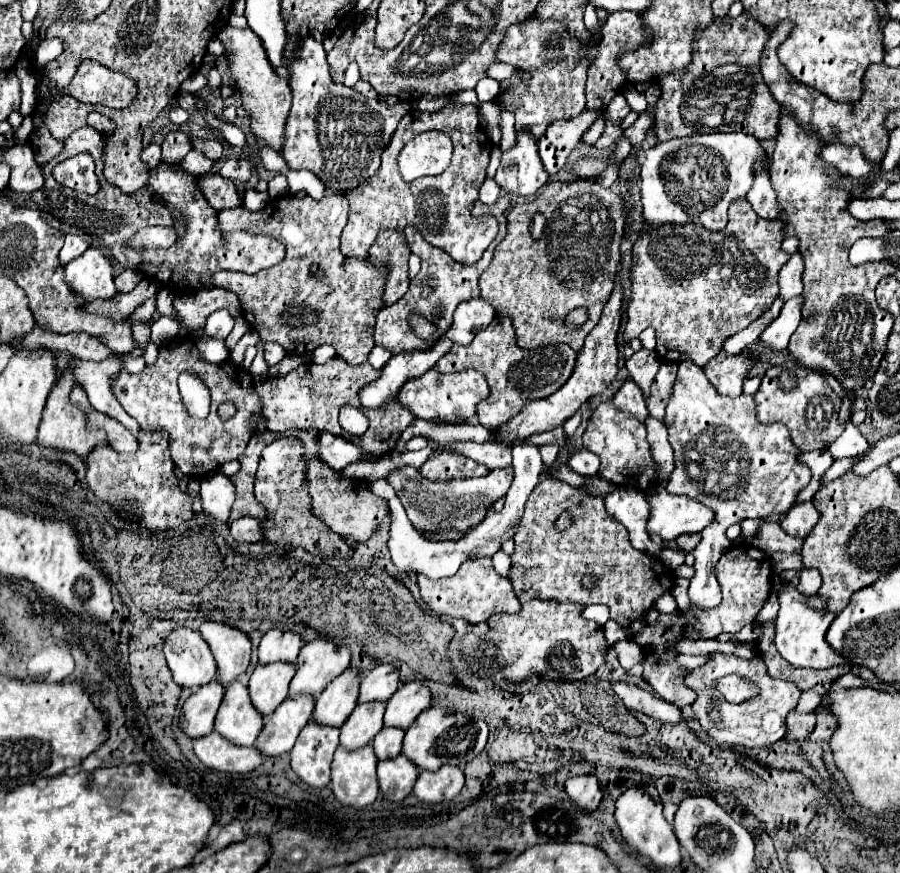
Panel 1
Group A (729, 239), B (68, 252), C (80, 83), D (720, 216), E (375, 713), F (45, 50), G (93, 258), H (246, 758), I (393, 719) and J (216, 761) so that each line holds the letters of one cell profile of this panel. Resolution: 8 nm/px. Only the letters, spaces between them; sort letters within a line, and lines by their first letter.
A
B
C
D
E
F
G
H J
I

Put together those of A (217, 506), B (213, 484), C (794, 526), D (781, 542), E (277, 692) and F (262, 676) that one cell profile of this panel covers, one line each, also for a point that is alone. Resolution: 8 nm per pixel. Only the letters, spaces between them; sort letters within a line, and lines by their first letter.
A B
C
D
E F

